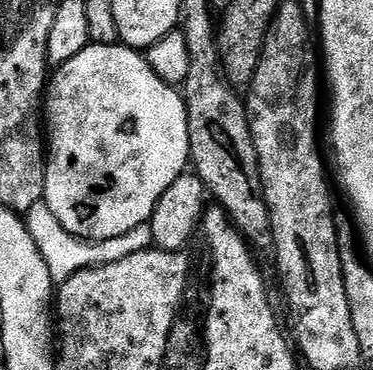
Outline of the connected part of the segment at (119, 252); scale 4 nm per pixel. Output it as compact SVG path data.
M46 201L33 204L33 208L29 208L25 212L25 221L27 230L33 238L33 244L39 249L52 279L59 284L69 280L69 276L79 270L125 260L125 256L133 256L152 245L150 225L138 226L133 228L133 232L125 232L125 236L113 236L113 240L105 240L104 242L88 242L81 238L75 238L59 223L57 216L53 216Z

